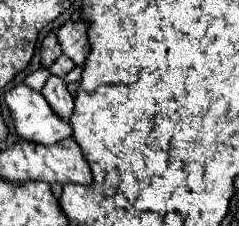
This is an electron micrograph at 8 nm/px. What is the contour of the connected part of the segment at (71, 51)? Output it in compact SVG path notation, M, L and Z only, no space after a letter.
M66 21L58 29L58 41L62 45L64 55L68 55L76 65L84 65L91 47L88 40L88 21Z

